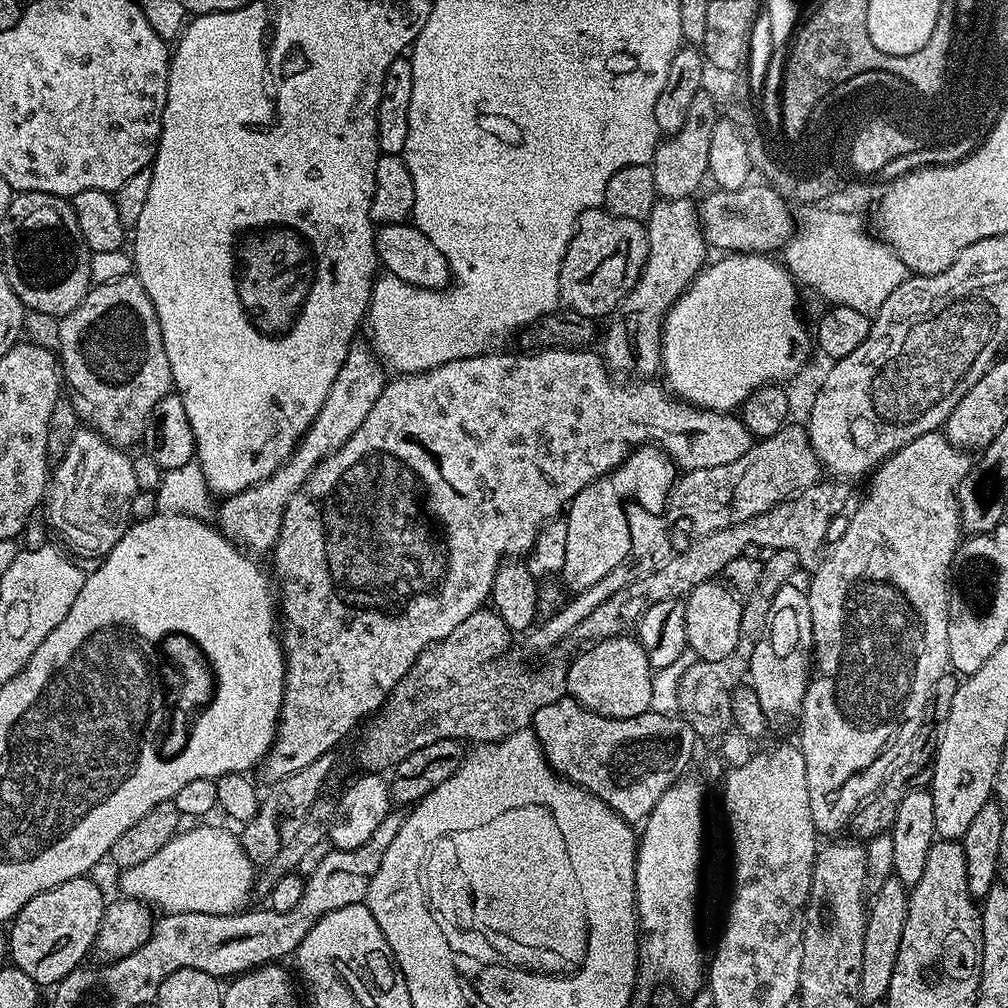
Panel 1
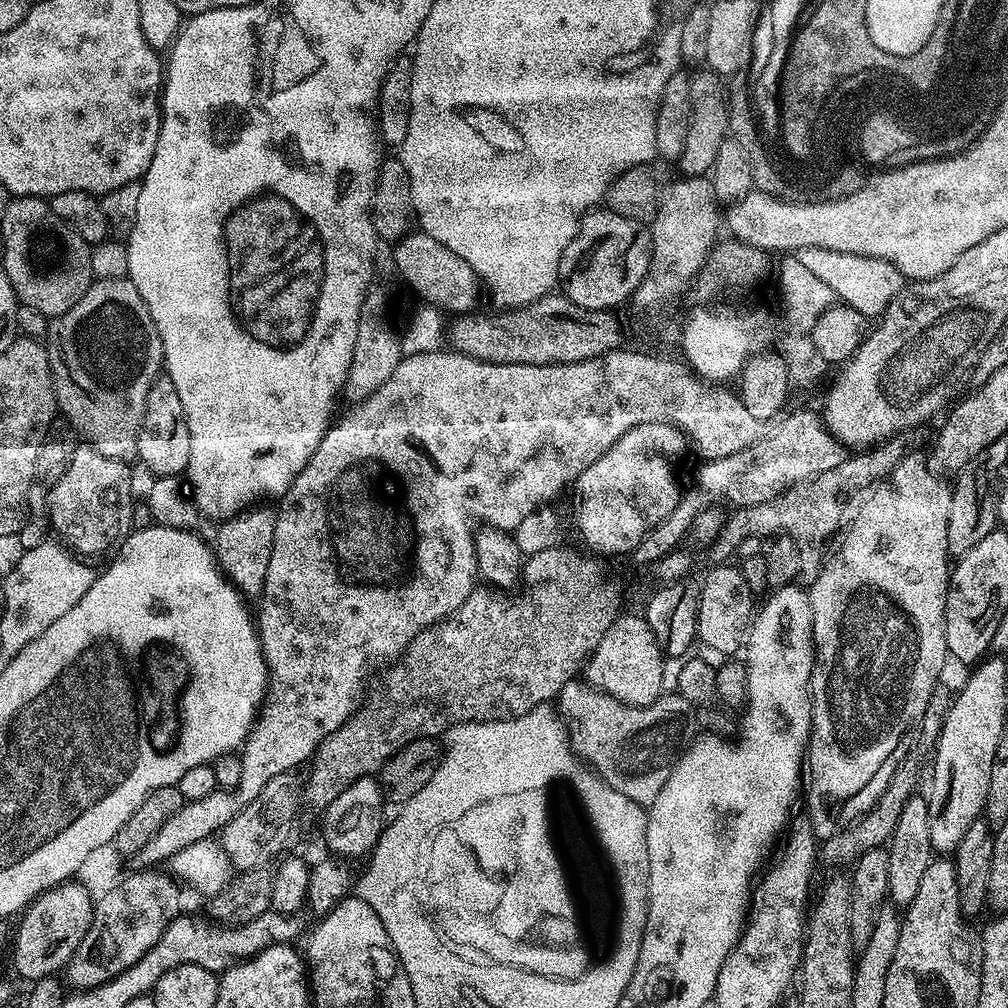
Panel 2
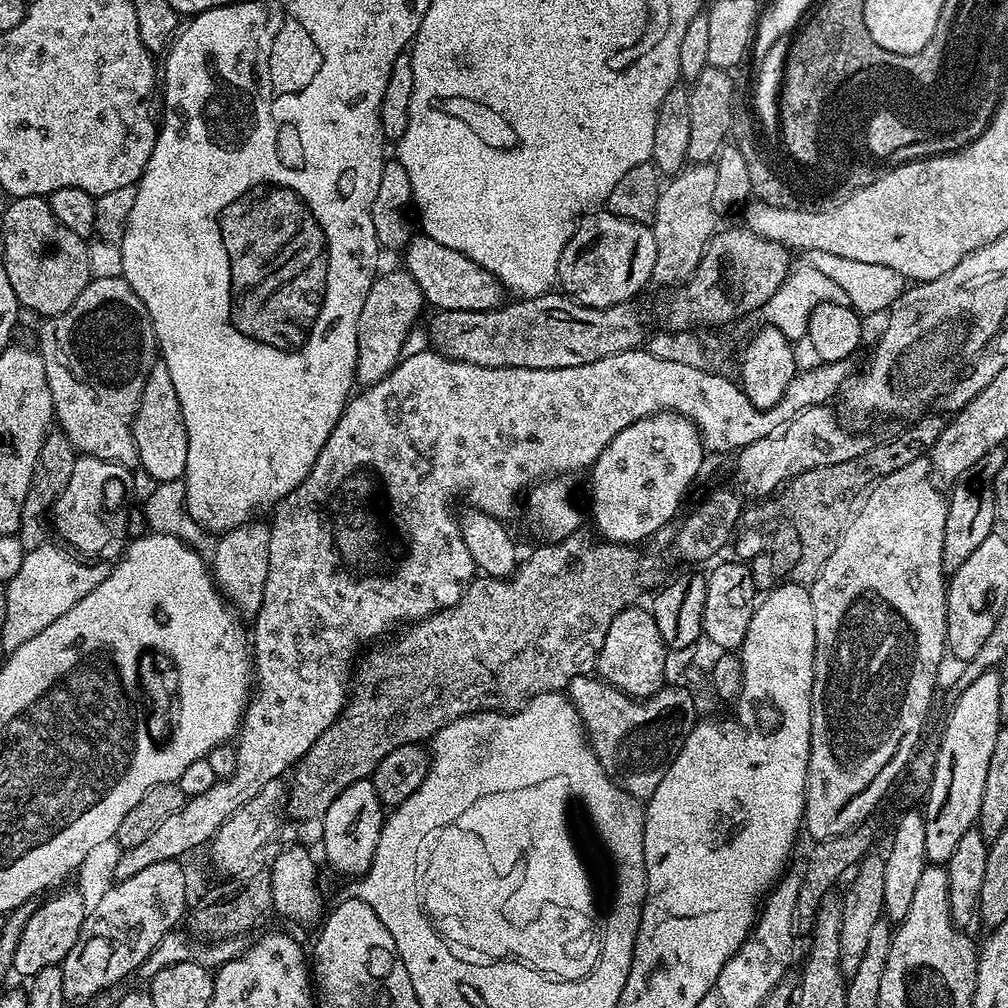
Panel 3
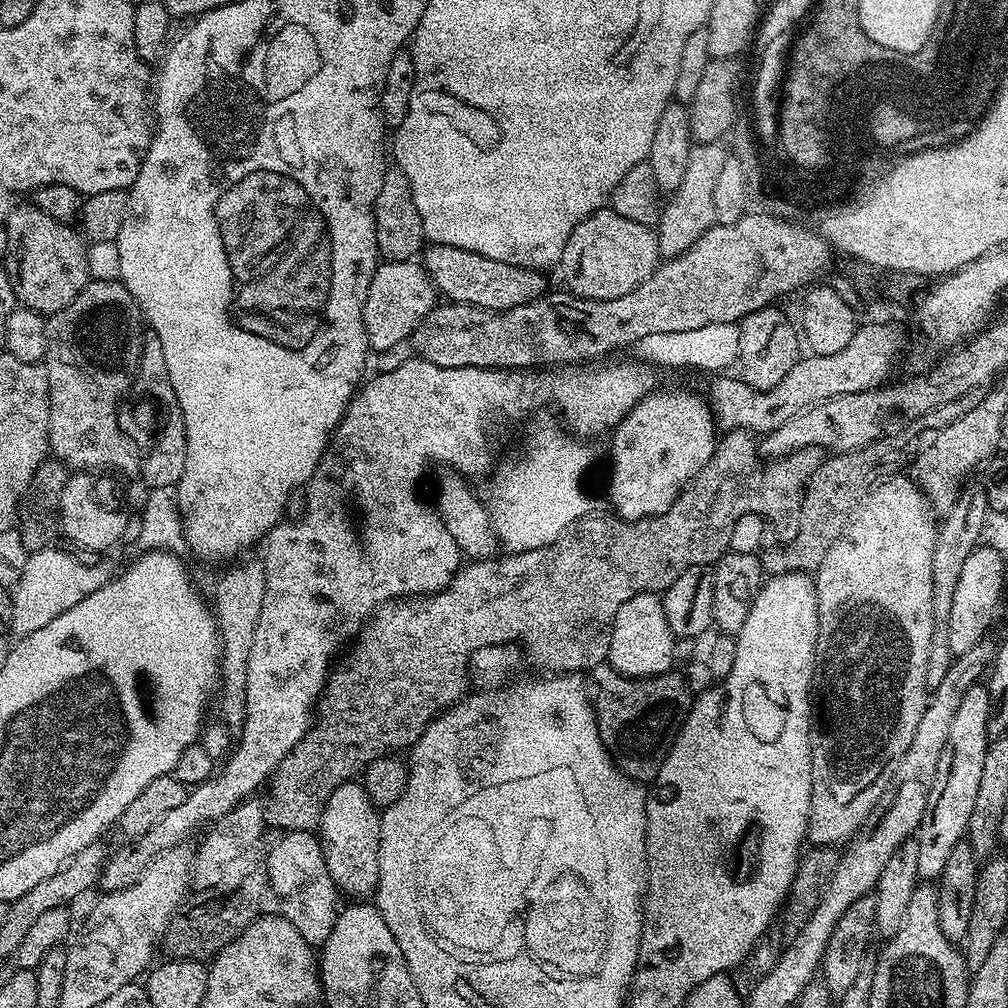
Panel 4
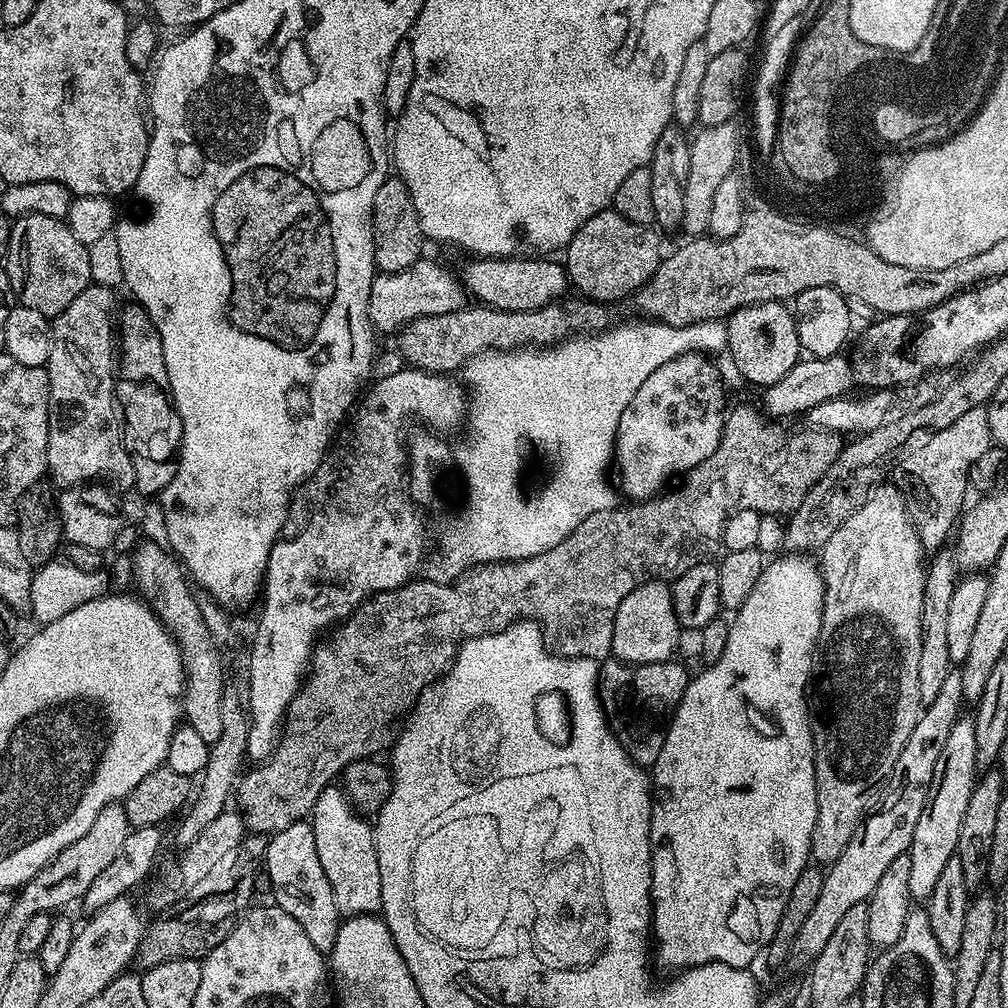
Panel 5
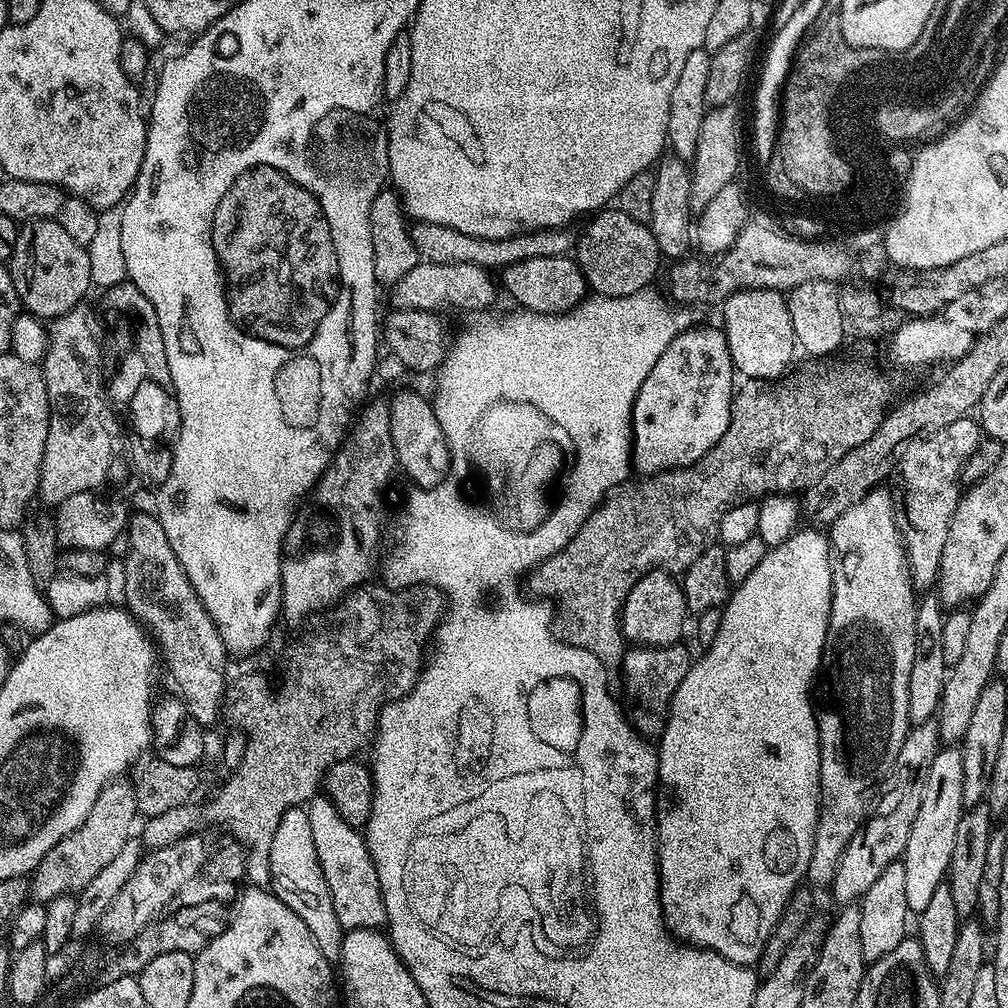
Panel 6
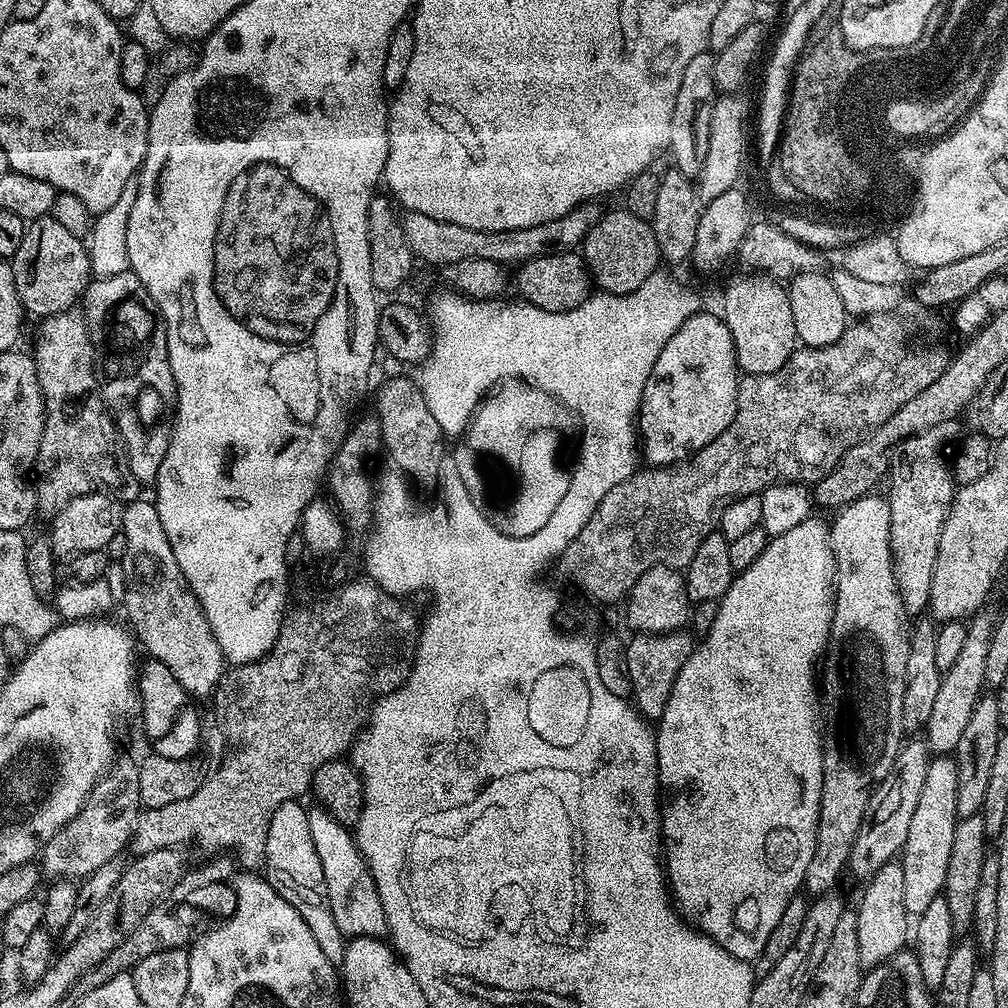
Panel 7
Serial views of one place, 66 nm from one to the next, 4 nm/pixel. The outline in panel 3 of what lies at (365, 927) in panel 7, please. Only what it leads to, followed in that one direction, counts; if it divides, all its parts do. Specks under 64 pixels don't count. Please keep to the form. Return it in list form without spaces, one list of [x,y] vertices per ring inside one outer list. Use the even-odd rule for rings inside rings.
[[[371,779],[359,780],[354,782],[354,786],[346,786],[346,790],[342,790],[342,794],[330,802],[330,810],[326,810],[324,819],[322,847],[329,866],[351,878],[365,876],[378,846],[378,834],[382,834],[385,815]]]

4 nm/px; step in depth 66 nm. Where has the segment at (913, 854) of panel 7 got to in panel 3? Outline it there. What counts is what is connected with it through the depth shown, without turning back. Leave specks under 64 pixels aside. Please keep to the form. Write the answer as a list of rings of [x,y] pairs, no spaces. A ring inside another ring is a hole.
[[[996,670],[978,674],[970,686],[959,689],[956,701],[948,712],[944,733],[936,748],[936,765],[932,782],[927,785],[928,801],[922,805],[926,822],[926,858],[929,865],[947,865],[950,854],[958,847],[962,834],[977,827],[978,810],[982,808],[982,793],[986,790],[986,770],[990,753],[998,739],[1002,723],[998,706],[1000,673]]]

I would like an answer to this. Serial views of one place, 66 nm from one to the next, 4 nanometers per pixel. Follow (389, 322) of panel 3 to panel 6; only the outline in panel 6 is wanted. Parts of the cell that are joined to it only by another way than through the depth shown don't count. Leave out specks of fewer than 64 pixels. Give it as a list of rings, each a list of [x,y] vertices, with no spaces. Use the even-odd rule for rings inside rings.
[[[421,262],[398,283],[391,285],[393,305],[396,308],[413,308],[419,312],[435,313],[436,308],[462,308],[466,314],[491,309],[496,300],[496,288],[492,285],[493,273],[482,266],[466,262],[457,264],[430,264]]]

